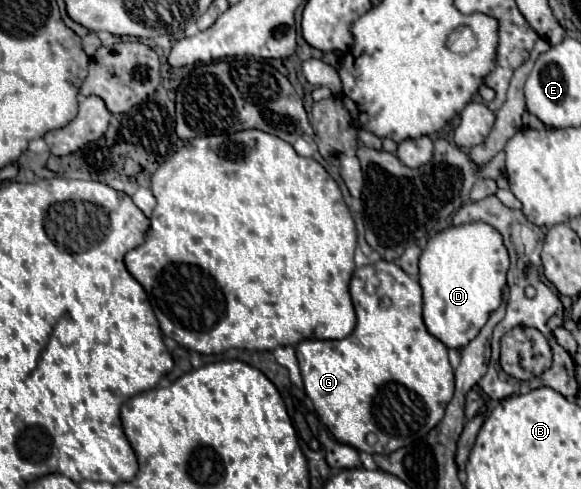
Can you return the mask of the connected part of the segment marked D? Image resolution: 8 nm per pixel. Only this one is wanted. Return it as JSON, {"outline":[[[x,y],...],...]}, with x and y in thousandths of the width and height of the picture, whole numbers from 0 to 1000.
{"outline":[[[807,454],[790,462],[769,462],[735,491],[721,524],[721,581],[728,589],[728,654],[735,675],[756,691],[769,712],[804,708],[842,654],[845,638],[862,626],[866,589],[876,556],[876,515],[866,499],[866,483],[838,454]]]}

